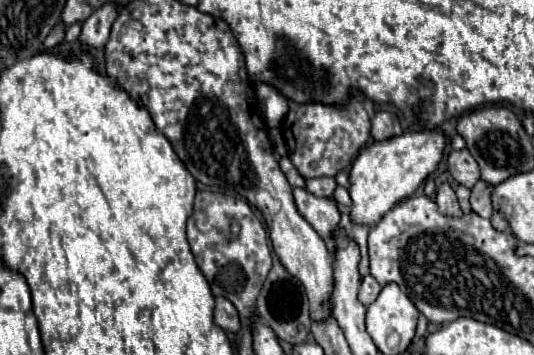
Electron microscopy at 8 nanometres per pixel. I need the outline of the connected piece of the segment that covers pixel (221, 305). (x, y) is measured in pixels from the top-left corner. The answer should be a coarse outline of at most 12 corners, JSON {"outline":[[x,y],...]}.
{"outline":[[216,298],[214,322],[226,332],[238,332],[240,320],[234,304]]}

